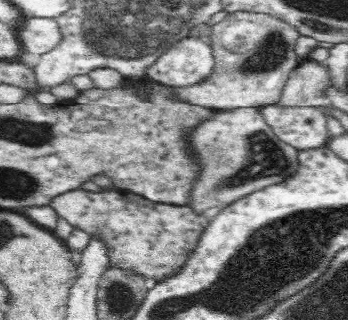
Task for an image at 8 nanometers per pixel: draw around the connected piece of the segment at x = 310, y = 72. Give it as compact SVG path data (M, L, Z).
M308 60L295 68L294 77L289 77L284 85L278 106L320 107L328 104L322 90L331 84L331 76L326 62Z

